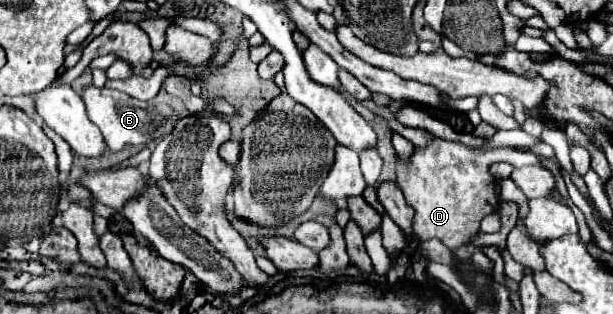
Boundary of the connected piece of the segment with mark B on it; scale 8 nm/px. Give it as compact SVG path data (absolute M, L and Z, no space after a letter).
M89 86L83 90L83 100L87 104L89 120L101 130L107 146L111 152L121 152L125 148L137 148L137 146L149 146L153 148L159 138L165 138L173 130L173 120L179 120L179 112L173 112L169 104L163 102L141 102L135 100L119 90L109 88L95 88Z

